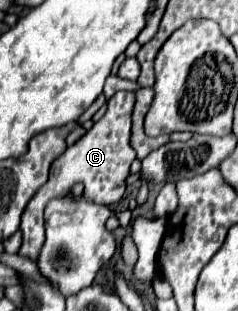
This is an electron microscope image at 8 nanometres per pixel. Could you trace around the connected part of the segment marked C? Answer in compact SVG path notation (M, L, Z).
M117 91L107 101L107 113L71 147L65 149L63 155L59 155L49 173L49 181L35 193L35 197L29 201L29 205L23 211L21 217L21 233L23 243L19 249L19 255L29 257L31 261L37 261L39 249L45 241L45 217L43 211L47 207L47 201L57 197L67 197L71 187L75 183L85 183L83 199L91 203L103 203L113 205L117 203L125 193L125 181L129 177L129 167L133 163L135 149L131 147L131 111L133 111L135 95L131 91Z

